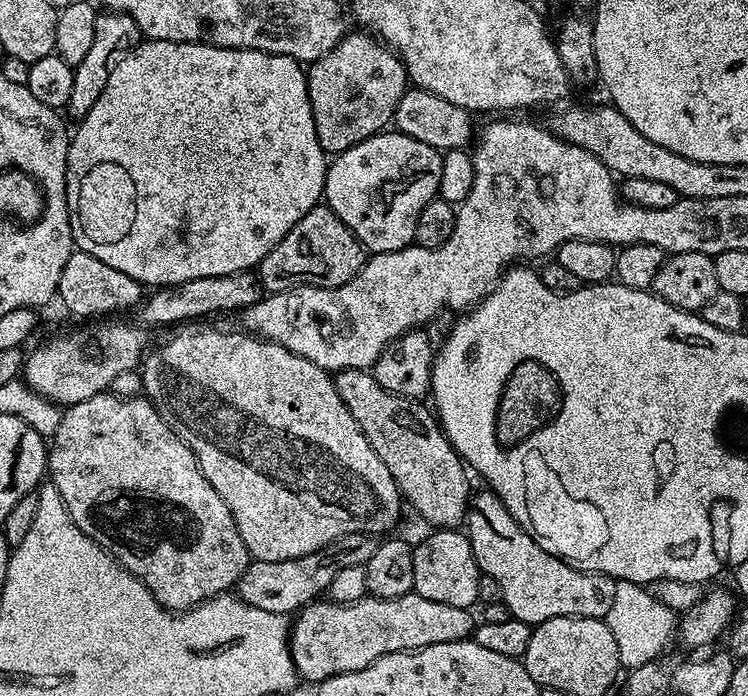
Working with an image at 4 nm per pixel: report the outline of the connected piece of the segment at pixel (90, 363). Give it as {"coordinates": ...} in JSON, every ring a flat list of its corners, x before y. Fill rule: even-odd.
{"coordinates":[[108,320,105,322,96,322,96,324,90,328,86,328,80,332,70,332,68,334,60,334,52,339,50,339,46,344,38,347,32,354,31,352,25,357,25,365,22,373,23,379,26,381,28,387,33,388,34,391,38,393,40,396,44,396,51,402,63,406,68,407,70,405,77,404,78,402,82,402,87,400,88,398,92,398,97,396,100,392,107,391,114,380,114,378,122,375,124,372,131,372,133,369,137,367,141,363,142,357,145,355,146,347,144,348,144,343,147,342,149,333,145,331,143,327,137,326,135,323,132,324,118,324,114,322,115,320]]}

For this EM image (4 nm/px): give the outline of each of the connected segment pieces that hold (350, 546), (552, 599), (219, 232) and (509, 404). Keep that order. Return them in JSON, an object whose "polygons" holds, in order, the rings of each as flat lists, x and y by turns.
{"polygons":[[[365,532,346,534,334,542,322,546,322,550,314,550,314,554,302,554,302,558,290,558,286,562,262,562,252,560,247,570,240,575,235,591,240,599,250,606,258,606,258,610,270,610,274,614,296,614,301,608,323,597,328,591,330,582,346,566,364,566,374,558,374,550,378,543,376,536,368,536]],[[491,490,477,491,468,505,468,519,466,521,466,535,470,546,474,550,474,558,481,573,498,581,502,589,502,600,510,606,513,620,521,620,533,626,546,622,550,618,563,616,581,616,603,620,608,615,610,605,614,603,614,590,617,581,604,572,584,572,575,564,550,554,538,546,538,542,512,517,510,510,497,498]],[[145,39,136,45,118,66,110,70,110,82,106,82,106,90,98,94,98,102,94,102,94,107,90,109,90,114,86,114,83,120,79,121,80,128,75,133,71,133,68,142,68,173,66,174,66,194,68,195,69,222,72,227,72,238,75,247,81,252,90,254,98,258,98,262,106,262,106,266,114,266,114,270,122,270,122,274,130,274,141,286,163,286,165,284,181,284,190,282,194,278,218,278,219,276,229,276,235,272,246,272,255,269,290,234,290,230,298,221,306,215,311,208,317,207,321,203,324,195,324,173,326,171,326,154,318,142,318,134,314,130,314,118,310,110,310,98,308,97,308,78,301,61,283,56,282,54,270,54,269,52,259,52,249,48,219,48,213,44,179,44,169,40]],[[526,360,514,364,498,391,498,418,494,418,494,438,503,449,513,449,527,443,530,436,541,436,548,430,550,418,560,416,560,402,564,402,562,386,558,386,540,366]]]}

